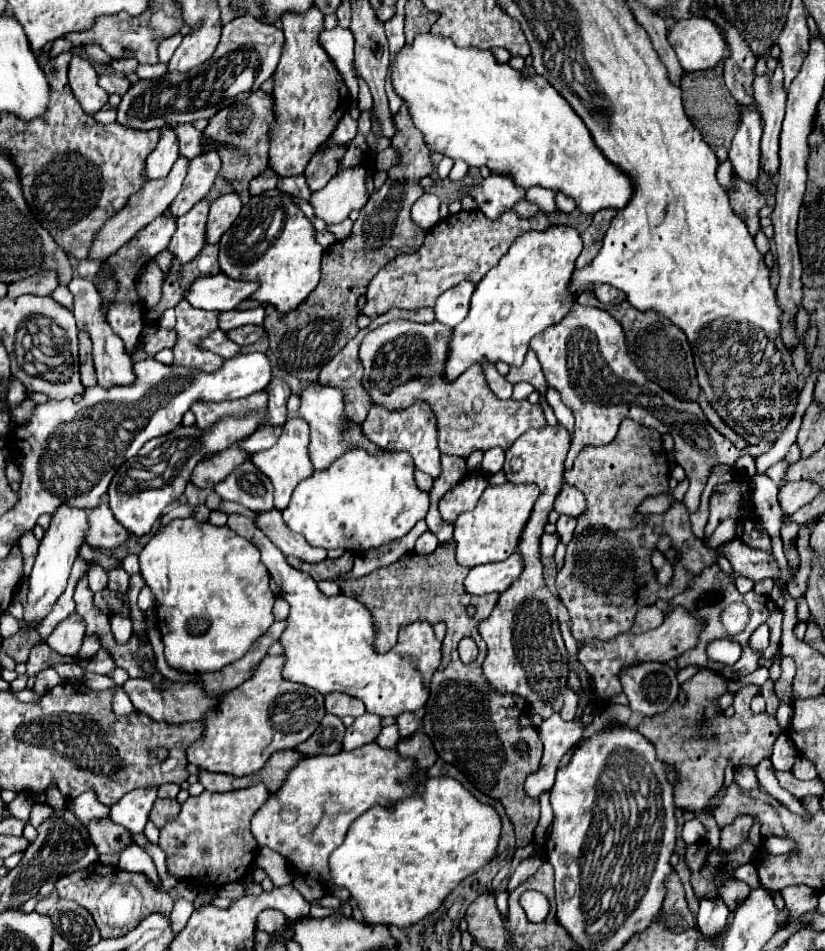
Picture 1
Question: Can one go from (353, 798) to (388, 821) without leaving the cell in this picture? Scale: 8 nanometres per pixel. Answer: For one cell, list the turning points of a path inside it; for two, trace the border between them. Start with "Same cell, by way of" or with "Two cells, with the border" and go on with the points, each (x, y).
Two cells, with the border (344, 840), (352, 822), (357, 820), (362, 814), (365, 814), (370, 808), (381, 806), (383, 809), (394, 811), (397, 803), (417, 794)

